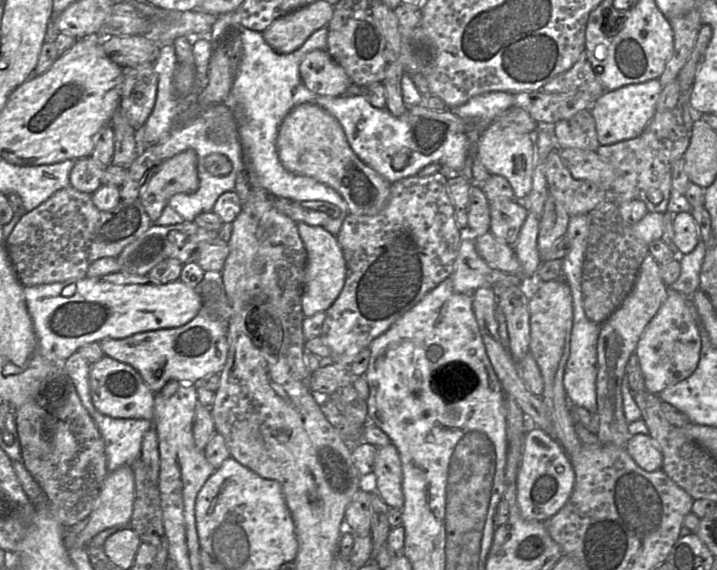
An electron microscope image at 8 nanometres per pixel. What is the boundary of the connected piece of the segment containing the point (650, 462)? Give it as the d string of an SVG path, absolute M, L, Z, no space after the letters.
M649 434L631 435L625 448L635 463L645 471L661 469L663 455L656 441Z

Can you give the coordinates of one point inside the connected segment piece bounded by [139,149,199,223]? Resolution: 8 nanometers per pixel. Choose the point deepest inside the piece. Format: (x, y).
(179, 174)

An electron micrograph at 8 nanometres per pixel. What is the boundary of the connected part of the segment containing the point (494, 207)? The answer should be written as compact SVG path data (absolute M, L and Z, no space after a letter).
M497 198L489 202L489 231L508 245L515 245L528 209L514 199Z

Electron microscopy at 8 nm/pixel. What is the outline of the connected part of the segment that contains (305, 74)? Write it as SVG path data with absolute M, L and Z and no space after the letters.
M313 50L300 62L299 75L303 84L320 96L343 96L352 84L344 70L326 50Z

